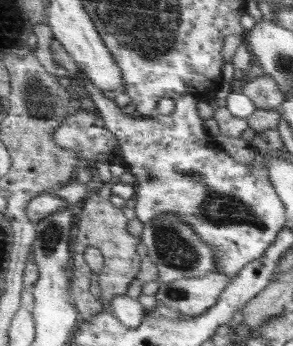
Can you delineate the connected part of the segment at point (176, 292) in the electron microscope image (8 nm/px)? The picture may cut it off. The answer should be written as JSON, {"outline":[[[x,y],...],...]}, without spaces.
{"outline":[[[211,272],[202,278],[159,284],[155,297],[166,308],[177,311],[183,317],[192,318],[213,308],[229,282],[230,279],[225,274]]]}

